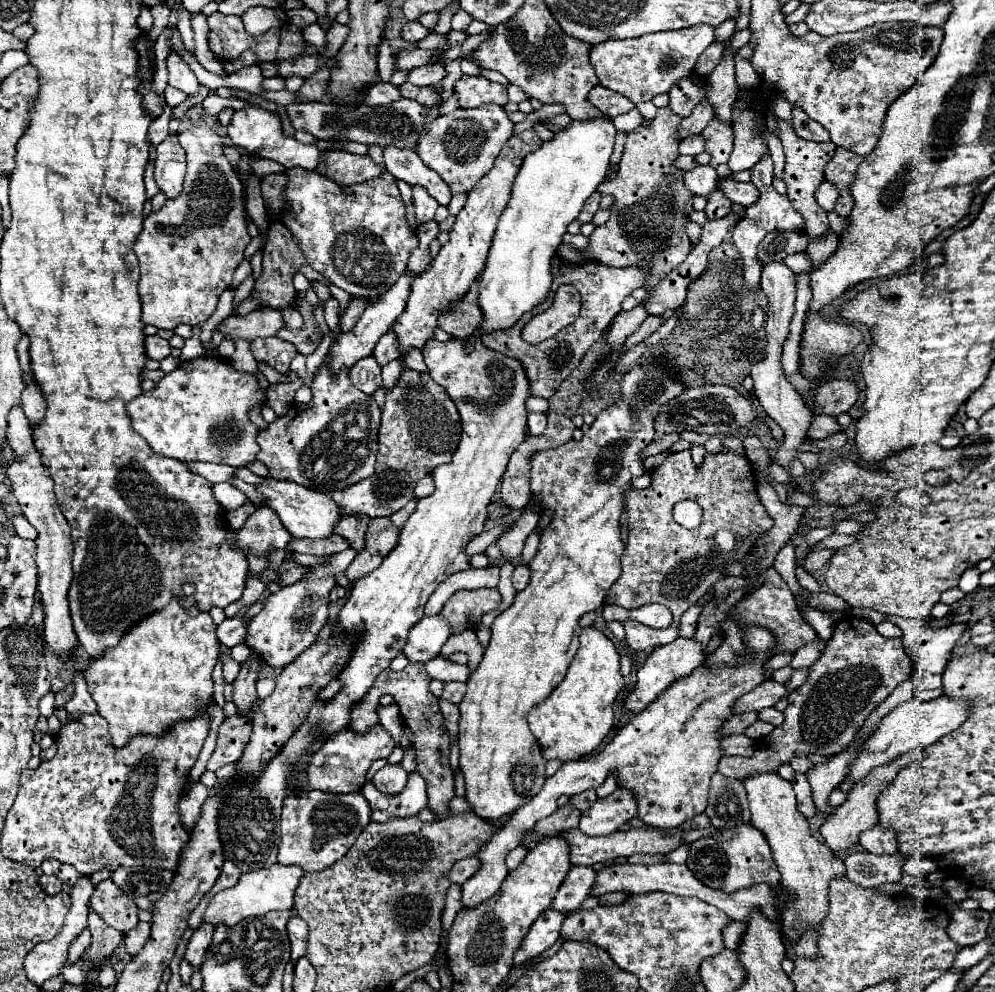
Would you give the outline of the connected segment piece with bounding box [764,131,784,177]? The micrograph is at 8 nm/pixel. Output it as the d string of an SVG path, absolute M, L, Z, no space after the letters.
M764 131L764 137L770 145L770 151L772 151L772 159L774 159L774 175L776 177L782 177L784 173L784 149L782 149L782 143L778 137L774 137L772 133Z

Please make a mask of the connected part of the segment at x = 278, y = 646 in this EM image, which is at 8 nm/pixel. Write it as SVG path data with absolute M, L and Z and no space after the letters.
M354 549L336 553L330 557L330 565L312 567L312 571L302 581L282 587L274 595L268 595L266 607L246 627L244 643L250 647L250 651L256 653L268 667L284 669L304 649L308 649L328 621L328 603L330 603L328 593L336 585L334 575L344 573L346 567L354 561L354 557L356 557Z

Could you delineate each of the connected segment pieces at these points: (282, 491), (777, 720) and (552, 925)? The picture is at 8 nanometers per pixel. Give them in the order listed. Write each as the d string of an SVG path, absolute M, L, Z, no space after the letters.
M268 477L264 479L264 485L258 485L258 491L266 497L266 505L278 513L282 525L290 531L292 537L330 537L334 533L334 527L342 519L340 505L330 495L306 489L302 485L294 485L292 481L274 481L272 477Z
M762 709L760 711L760 719L766 721L766 723L772 723L774 727L778 727L778 725L782 725L784 715L780 711L776 711L776 709Z
M546 909L530 927L522 949L518 949L518 953L514 955L514 967L522 965L528 957L540 955L544 953L548 947L552 947L556 943L556 939L560 937L560 927L566 919L566 915L570 915L568 911L556 911L556 909Z

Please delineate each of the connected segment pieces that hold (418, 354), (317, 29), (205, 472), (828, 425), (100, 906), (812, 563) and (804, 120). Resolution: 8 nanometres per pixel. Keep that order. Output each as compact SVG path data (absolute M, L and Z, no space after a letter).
M412 349L412 351L409 351L406 354L403 364L406 365L406 368L410 368L421 373L428 372L422 352L419 349Z
M318 23L308 25L302 29L304 40L314 45L319 54L326 51L326 33Z
M188 463L190 469L194 469L198 475L206 477L212 483L222 483L222 481L230 481L232 477L236 477L236 469L228 467L228 465L210 465L210 463Z
M814 415L814 421L810 425L810 437L808 437L808 441L826 439L832 433L838 433L838 431L842 431L842 427L838 425L836 417L830 417L830 415Z
M106 879L96 887L96 895L90 897L89 907L106 921L106 925L122 933L128 933L138 925L136 903L112 879Z
M816 549L816 551L810 551L808 557L806 557L806 561L804 561L804 569L808 573L822 569L832 559L834 553L836 553L836 549Z
M792 109L792 121L794 121L794 133L802 139L808 141L828 141L830 135L824 127L820 127L814 119L806 117L806 113L802 113L802 109Z

